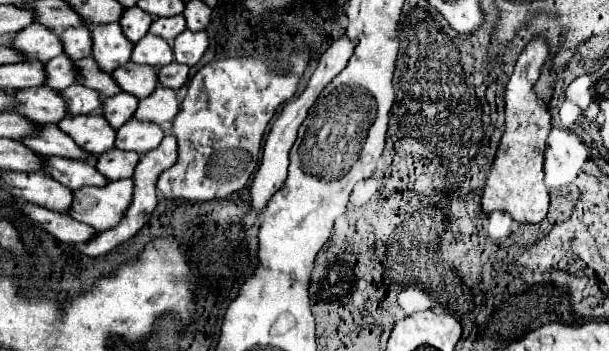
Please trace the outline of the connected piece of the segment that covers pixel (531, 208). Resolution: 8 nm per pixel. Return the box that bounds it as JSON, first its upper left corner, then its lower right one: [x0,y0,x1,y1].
[482,37,552,223]

